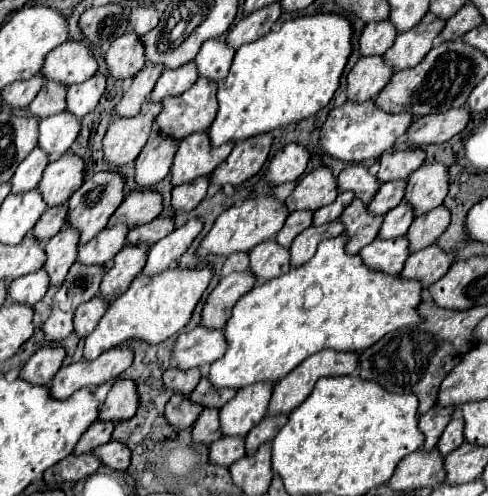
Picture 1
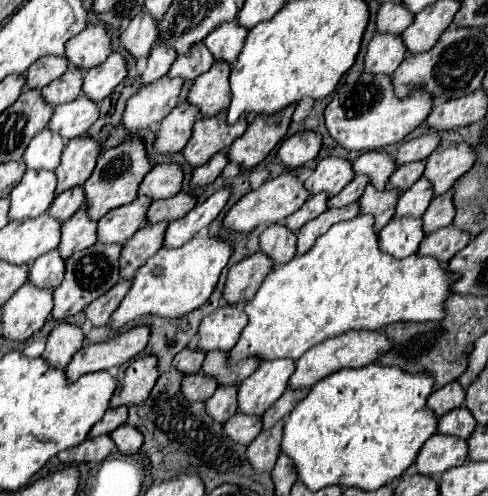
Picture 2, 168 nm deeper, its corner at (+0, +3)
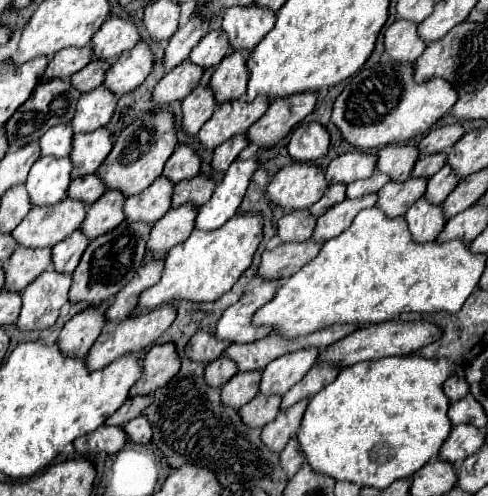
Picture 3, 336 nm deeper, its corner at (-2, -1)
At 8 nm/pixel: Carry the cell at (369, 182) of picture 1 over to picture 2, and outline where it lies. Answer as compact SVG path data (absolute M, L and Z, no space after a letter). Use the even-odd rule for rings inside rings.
M364 152L354 162L354 172L366 174L370 178L370 182L380 190L384 190L388 186L388 180L394 170L396 170L396 160L384 152Z

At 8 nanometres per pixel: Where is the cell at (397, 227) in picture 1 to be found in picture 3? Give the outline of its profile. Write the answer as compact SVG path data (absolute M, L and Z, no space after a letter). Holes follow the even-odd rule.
M444 166L440 172L436 172L428 180L428 188L424 192L424 198L430 200L432 204L442 204L456 184L458 184L458 178L454 176L454 172L448 166Z

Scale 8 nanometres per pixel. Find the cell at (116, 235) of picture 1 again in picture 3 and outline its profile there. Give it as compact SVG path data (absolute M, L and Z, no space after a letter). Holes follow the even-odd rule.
M160 176L156 182L152 182L150 188L146 188L146 192L142 192L140 196L130 196L124 202L124 222L126 224L158 222L170 208L172 188L174 188L172 182Z

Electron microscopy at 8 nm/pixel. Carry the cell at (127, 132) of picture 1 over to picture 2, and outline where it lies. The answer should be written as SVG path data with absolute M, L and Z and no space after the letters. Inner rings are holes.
M164 76L152 84L142 86L138 94L128 100L124 110L124 126L128 132L140 134L152 124L162 122L162 118L176 106L182 84L182 78Z

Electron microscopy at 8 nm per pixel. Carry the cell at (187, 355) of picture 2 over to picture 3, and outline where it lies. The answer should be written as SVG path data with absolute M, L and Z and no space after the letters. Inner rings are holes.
M198 330L192 336L192 340L186 344L186 356L190 356L190 360L210 364L210 360L222 356L224 348L228 348L228 342L216 340L210 330Z

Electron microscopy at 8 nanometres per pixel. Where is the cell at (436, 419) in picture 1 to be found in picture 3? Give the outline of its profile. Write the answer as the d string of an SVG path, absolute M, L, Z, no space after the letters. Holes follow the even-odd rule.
M450 376L444 382L444 392L446 392L446 396L448 396L450 402L458 402L458 400L462 400L468 394L468 384L460 376Z

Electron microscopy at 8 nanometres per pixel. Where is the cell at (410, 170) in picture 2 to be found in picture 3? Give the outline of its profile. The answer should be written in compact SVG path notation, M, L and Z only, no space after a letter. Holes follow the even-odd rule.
M430 154L430 156L420 156L414 164L412 178L430 178L434 176L442 166L446 164L446 154Z

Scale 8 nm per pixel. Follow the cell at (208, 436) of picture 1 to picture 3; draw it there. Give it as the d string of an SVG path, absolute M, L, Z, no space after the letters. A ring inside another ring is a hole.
M260 372L236 374L222 386L222 394L220 394L222 404L226 404L226 408L240 410L258 394L258 384L260 384Z

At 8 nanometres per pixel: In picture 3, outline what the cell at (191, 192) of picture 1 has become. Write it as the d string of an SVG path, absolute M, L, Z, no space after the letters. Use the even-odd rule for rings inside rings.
M234 136L228 142L224 142L222 146L216 148L214 158L212 158L212 168L216 172L226 172L230 168L230 164L236 160L236 156L242 152L242 148L248 146L246 136Z

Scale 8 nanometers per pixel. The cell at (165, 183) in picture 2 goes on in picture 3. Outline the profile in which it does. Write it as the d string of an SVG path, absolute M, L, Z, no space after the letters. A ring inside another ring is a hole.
M178 146L162 170L162 176L168 178L172 184L178 184L180 180L190 180L198 174L200 174L200 158L188 146Z

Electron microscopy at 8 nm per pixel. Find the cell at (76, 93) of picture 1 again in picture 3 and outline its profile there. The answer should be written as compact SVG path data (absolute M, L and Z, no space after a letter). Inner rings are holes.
M138 42L132 50L120 54L120 58L106 70L104 88L110 88L116 96L138 88L152 68L152 52L146 42Z

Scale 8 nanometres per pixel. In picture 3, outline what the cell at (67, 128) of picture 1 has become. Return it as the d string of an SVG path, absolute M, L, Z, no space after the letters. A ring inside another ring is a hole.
M104 86L94 88L92 92L86 92L80 96L72 120L72 132L94 132L102 126L106 126L114 114L116 108L116 96L106 90Z

